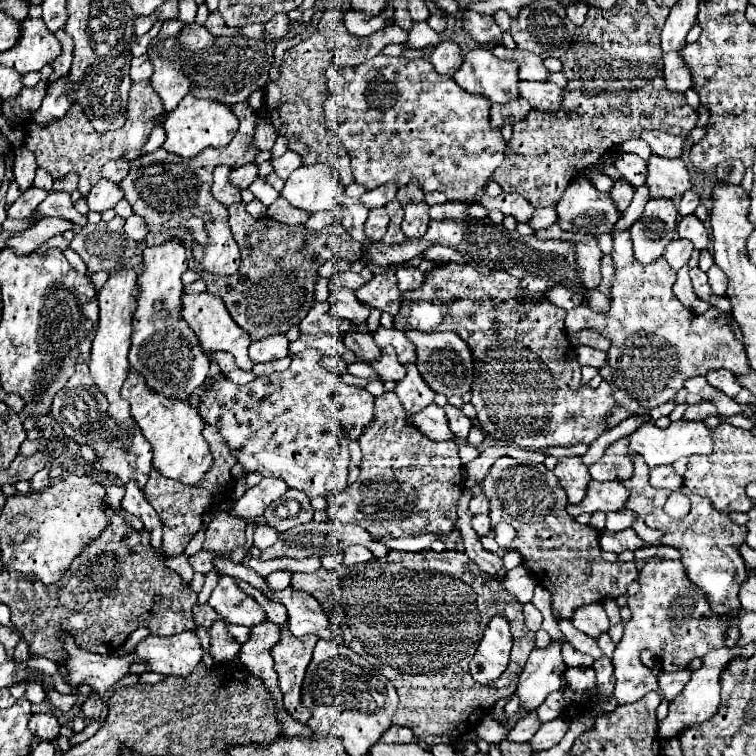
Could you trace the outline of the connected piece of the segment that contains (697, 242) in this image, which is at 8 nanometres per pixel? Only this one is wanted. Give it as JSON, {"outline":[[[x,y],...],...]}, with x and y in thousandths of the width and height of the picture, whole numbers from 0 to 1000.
{"outline":[[[906,286],[898,294],[896,307],[898,307],[901,315],[914,317],[922,331],[935,331],[938,328],[938,320],[940,320],[938,307],[935,307],[935,302],[930,299],[930,294],[922,286]]]}

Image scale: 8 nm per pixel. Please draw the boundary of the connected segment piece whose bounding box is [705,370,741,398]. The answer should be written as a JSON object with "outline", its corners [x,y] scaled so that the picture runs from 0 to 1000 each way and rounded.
{"outline":[[[940,489],[933,500],[935,500],[935,505],[938,505],[943,513],[954,516],[956,521],[962,521],[962,524],[967,524],[967,526],[980,516],[980,511],[970,503],[970,500],[972,500],[970,492],[964,492],[964,489]]]}

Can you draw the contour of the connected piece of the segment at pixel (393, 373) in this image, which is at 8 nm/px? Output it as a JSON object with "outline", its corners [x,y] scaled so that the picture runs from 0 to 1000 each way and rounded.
{"outline":[[[504,468],[504,476],[491,479],[491,484],[496,487],[496,492],[504,497],[504,503],[517,503],[517,505],[528,505],[530,500],[536,500],[536,484],[530,479],[525,479],[522,468]]]}

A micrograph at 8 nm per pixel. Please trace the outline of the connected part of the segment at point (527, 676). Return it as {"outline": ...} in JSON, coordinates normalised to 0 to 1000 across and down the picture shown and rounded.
{"outline":[[[729,849],[729,854],[718,860],[708,857],[684,899],[681,918],[689,929],[687,937],[694,942],[705,942],[718,931],[724,918],[729,918],[731,913],[739,913],[745,905],[742,902],[745,884],[747,878],[742,873],[739,849]]]}

